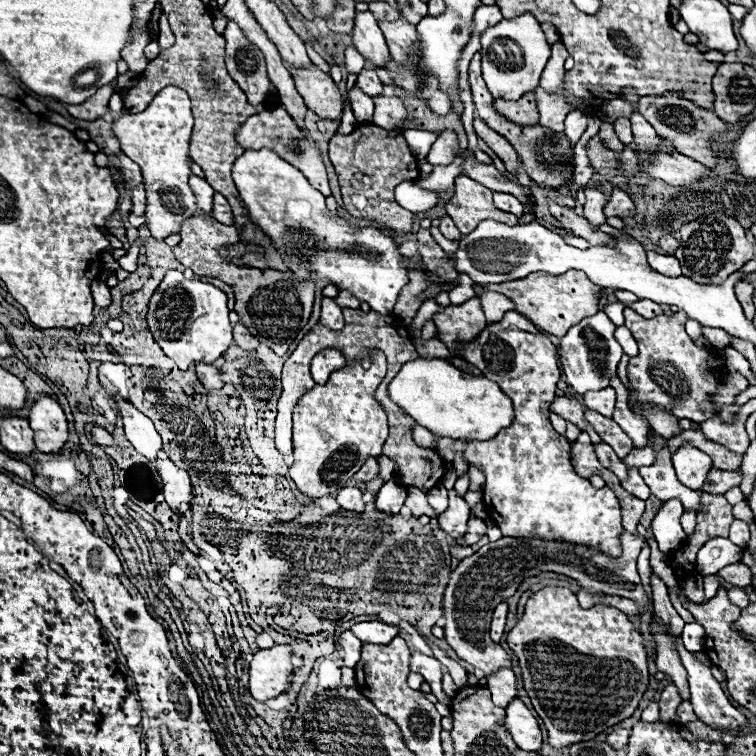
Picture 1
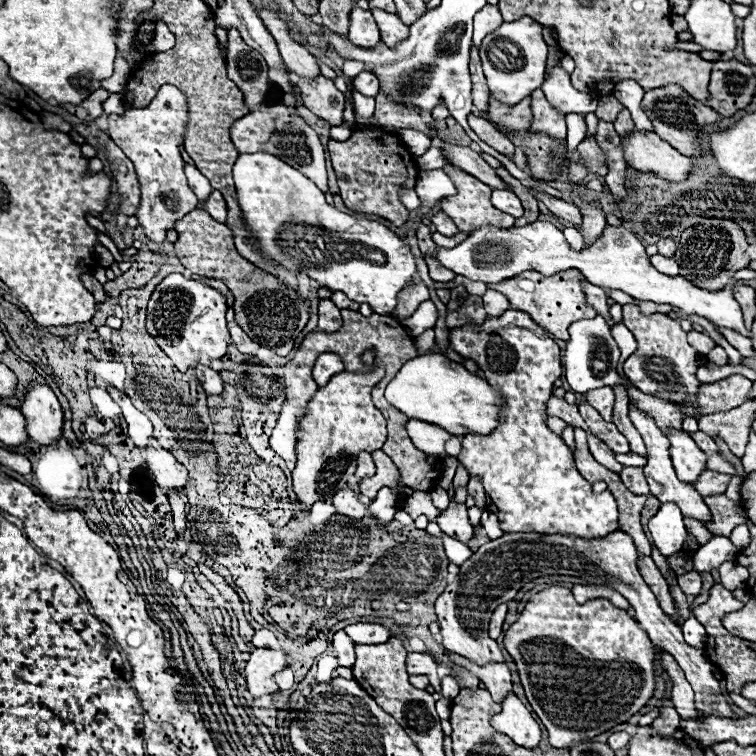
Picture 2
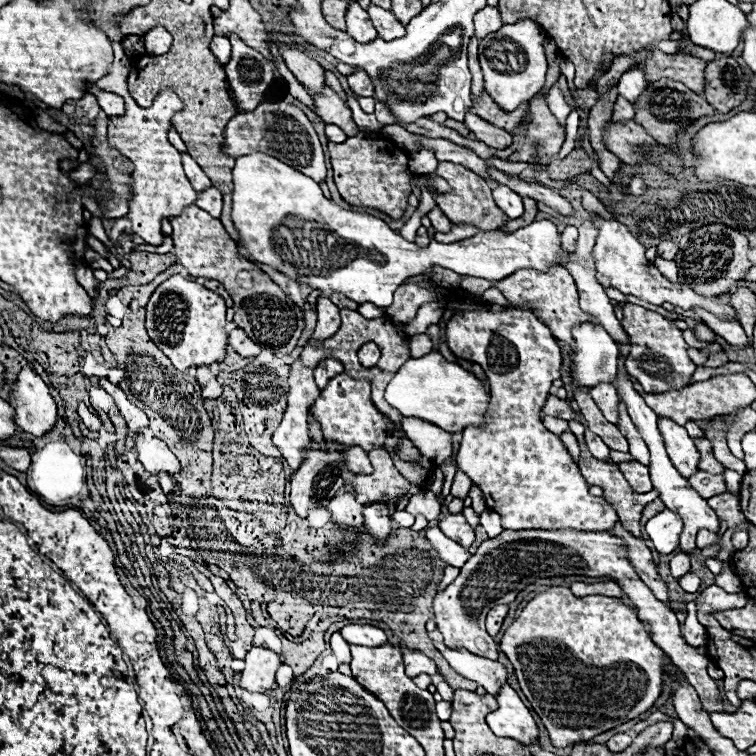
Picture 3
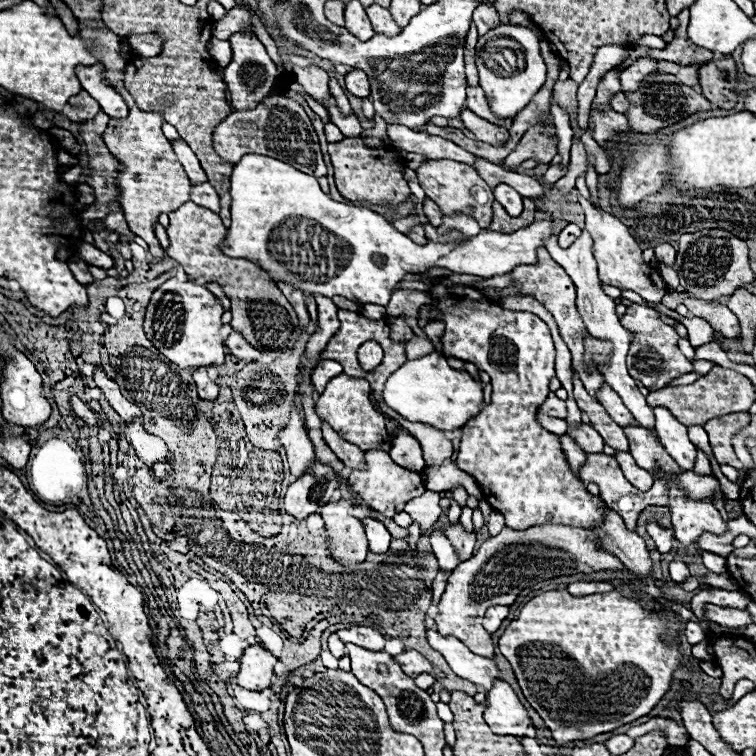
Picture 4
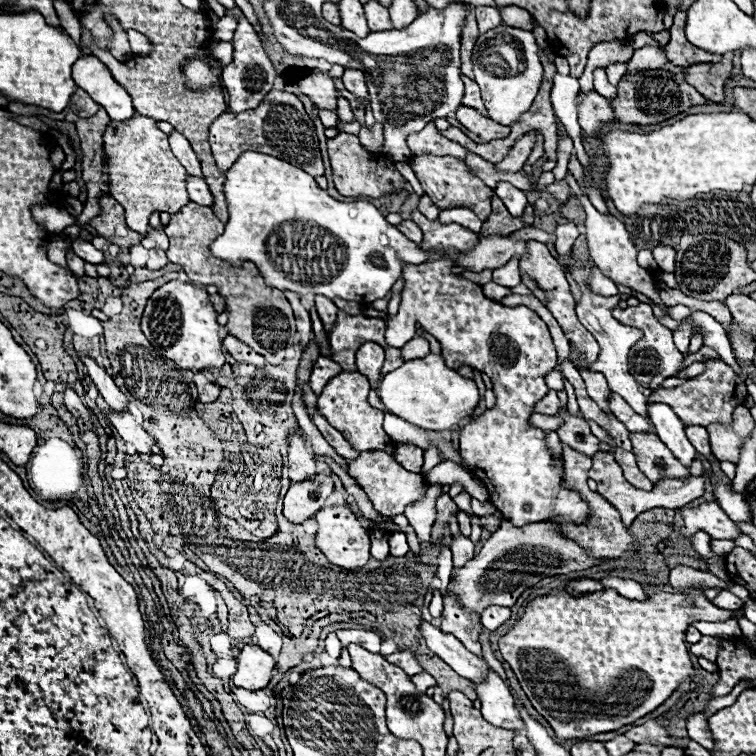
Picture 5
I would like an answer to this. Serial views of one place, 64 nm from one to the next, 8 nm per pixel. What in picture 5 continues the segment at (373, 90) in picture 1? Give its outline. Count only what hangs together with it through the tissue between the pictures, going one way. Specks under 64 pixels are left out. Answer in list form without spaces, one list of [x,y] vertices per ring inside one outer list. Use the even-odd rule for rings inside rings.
[[[344,70],[342,74],[342,82],[346,86],[346,90],[350,90],[354,96],[358,98],[368,98],[368,90],[366,90],[366,82],[364,82],[364,74],[360,70]]]

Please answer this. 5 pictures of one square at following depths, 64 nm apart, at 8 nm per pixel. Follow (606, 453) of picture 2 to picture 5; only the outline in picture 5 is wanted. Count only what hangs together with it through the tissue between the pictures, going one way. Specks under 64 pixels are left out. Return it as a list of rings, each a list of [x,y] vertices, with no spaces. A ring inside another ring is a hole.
[[[568,416],[562,426],[558,428],[558,436],[564,444],[568,444],[572,450],[582,452],[586,456],[592,456],[598,452],[598,438],[590,432],[590,426],[584,418]]]

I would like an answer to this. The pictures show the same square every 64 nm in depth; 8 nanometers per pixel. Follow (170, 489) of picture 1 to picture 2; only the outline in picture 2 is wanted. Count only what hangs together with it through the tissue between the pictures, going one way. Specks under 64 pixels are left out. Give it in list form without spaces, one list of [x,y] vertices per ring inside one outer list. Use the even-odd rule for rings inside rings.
[[[148,444],[144,458],[146,458],[148,470],[152,472],[152,476],[156,478],[156,482],[164,492],[168,492],[170,488],[184,490],[188,470],[180,462],[176,462],[176,458],[166,448],[158,444]]]

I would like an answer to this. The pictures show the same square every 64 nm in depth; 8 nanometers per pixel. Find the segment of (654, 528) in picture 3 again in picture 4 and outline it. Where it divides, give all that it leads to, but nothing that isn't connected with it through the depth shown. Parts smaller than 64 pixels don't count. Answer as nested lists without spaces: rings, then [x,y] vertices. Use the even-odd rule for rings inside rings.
[[[650,522],[650,524],[648,524],[648,532],[650,532],[650,536],[654,538],[658,552],[666,554],[666,552],[672,548],[672,540],[674,540],[674,532],[672,532],[672,530],[664,530],[664,528],[660,528],[656,522]]]

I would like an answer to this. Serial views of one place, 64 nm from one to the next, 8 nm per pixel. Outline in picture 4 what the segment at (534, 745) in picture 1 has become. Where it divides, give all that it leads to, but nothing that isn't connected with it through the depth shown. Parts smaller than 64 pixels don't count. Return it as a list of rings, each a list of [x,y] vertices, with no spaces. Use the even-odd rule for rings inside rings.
[[[496,680],[492,688],[486,692],[486,710],[484,720],[496,734],[512,734],[512,736],[530,736],[532,720],[526,714],[526,708],[518,700],[516,692],[508,682]]]

